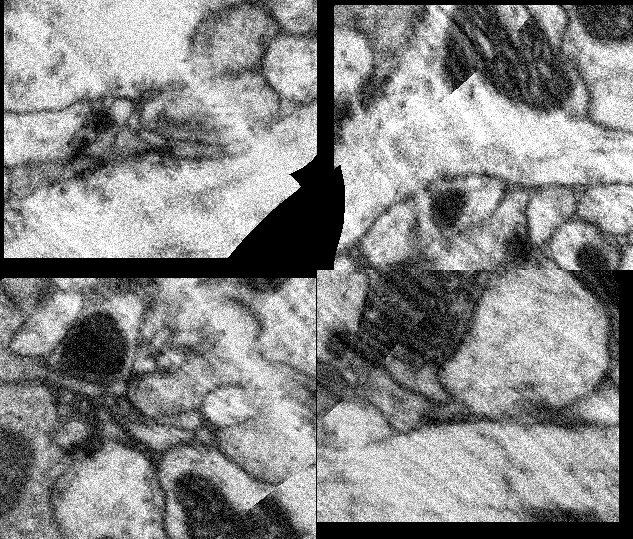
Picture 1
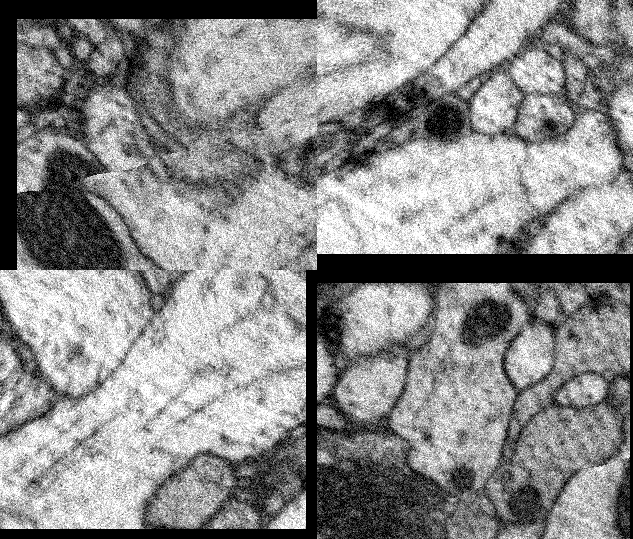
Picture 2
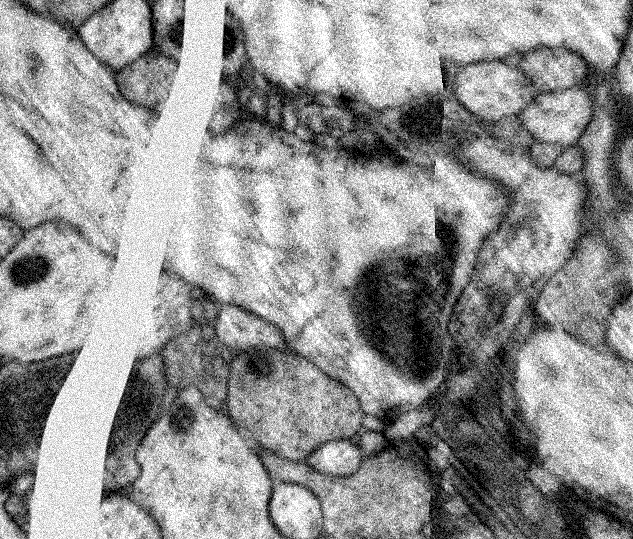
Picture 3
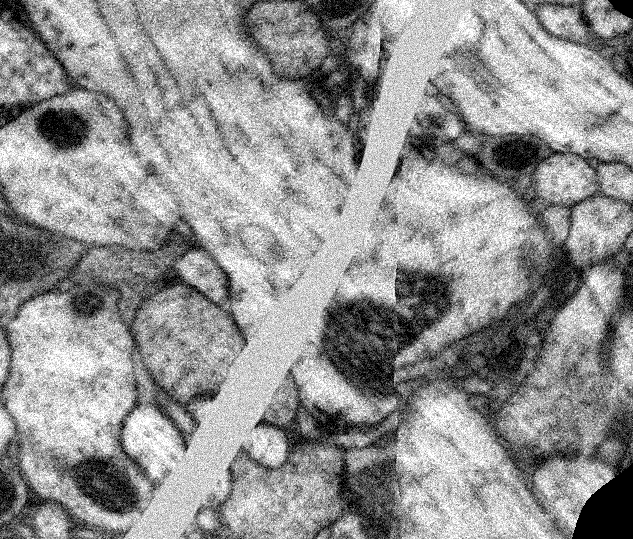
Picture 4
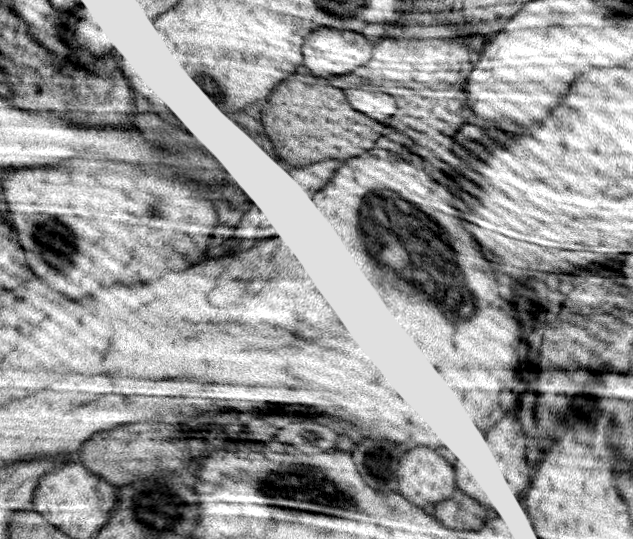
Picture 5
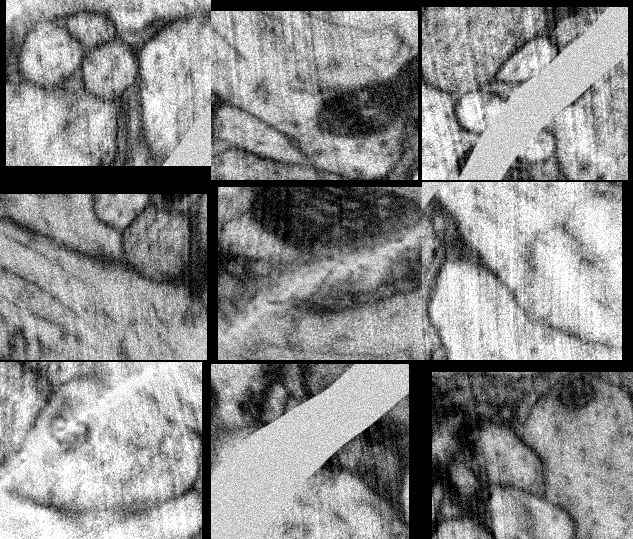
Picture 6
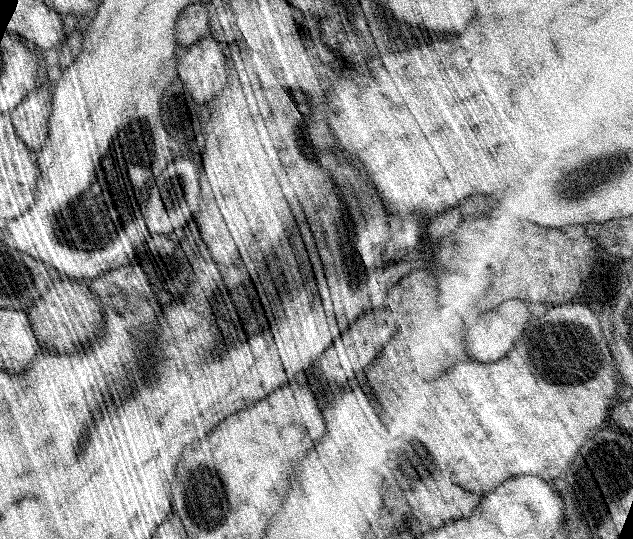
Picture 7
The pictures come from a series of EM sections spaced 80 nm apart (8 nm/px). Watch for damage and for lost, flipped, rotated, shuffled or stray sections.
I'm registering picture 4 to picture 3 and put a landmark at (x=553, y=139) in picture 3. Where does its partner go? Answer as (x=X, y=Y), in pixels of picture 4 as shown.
(x=575, y=247)

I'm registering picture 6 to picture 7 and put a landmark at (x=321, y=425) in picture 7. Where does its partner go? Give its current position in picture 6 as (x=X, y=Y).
(x=187, y=487)

